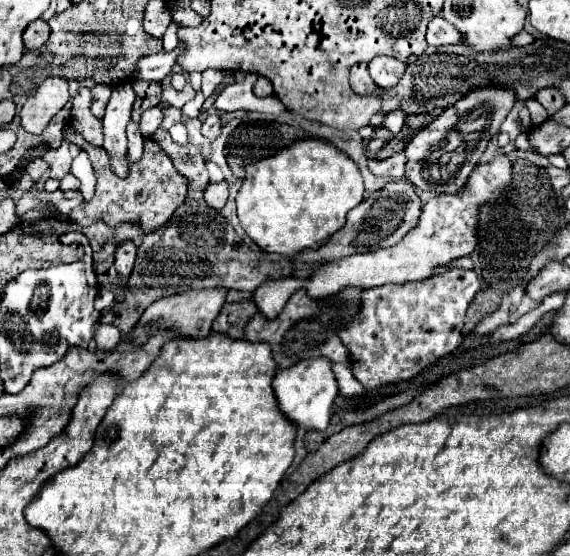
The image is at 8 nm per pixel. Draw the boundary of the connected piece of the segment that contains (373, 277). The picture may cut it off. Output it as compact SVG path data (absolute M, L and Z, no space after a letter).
M498 155L488 163L478 163L474 171L470 173L466 181L466 189L458 195L438 195L430 199L422 207L422 215L400 243L388 247L388 249L374 249L368 253L358 253L352 257L344 257L338 261L330 261L322 265L318 271L314 271L306 279L298 279L294 275L286 279L276 279L262 283L252 299L258 307L258 311L266 319L276 319L276 315L284 309L286 301L296 291L306 291L308 297L324 299L330 295L338 295L340 289L356 287L356 289L372 289L382 287L384 283L412 283L412 281L424 281L434 275L438 267L448 267L452 261L460 257L470 257L478 245L478 219L480 219L480 207L486 203L494 203L500 197L512 195L512 161L506 155Z

